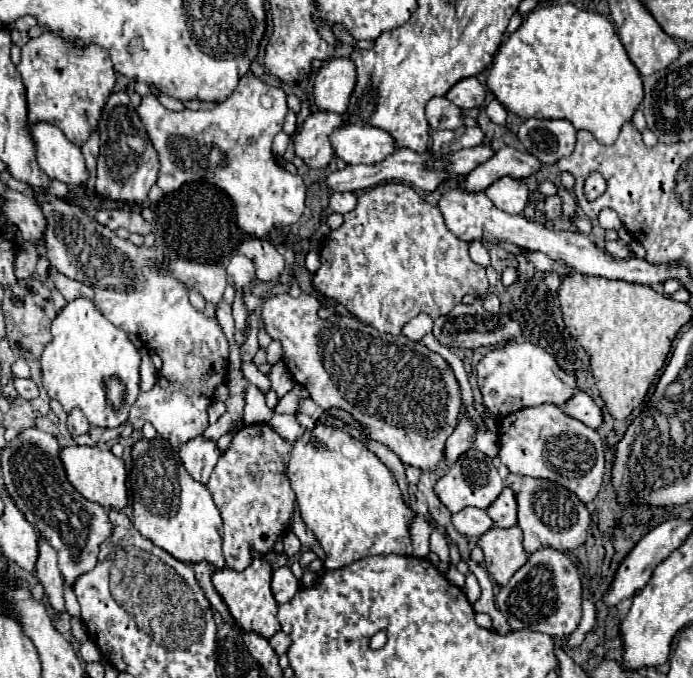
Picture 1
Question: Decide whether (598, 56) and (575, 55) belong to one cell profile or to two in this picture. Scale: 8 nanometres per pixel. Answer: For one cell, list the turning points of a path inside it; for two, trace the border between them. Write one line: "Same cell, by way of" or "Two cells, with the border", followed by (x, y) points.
Same cell, by way of (587, 60)

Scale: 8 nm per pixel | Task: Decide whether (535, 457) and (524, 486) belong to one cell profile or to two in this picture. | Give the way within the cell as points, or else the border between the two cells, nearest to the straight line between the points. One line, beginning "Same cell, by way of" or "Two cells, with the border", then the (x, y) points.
Two cells, with the border (498, 456), (501, 462), (510, 470), (510, 473), (525, 475), (526, 477), (549, 479), (575, 493), (578, 499)

